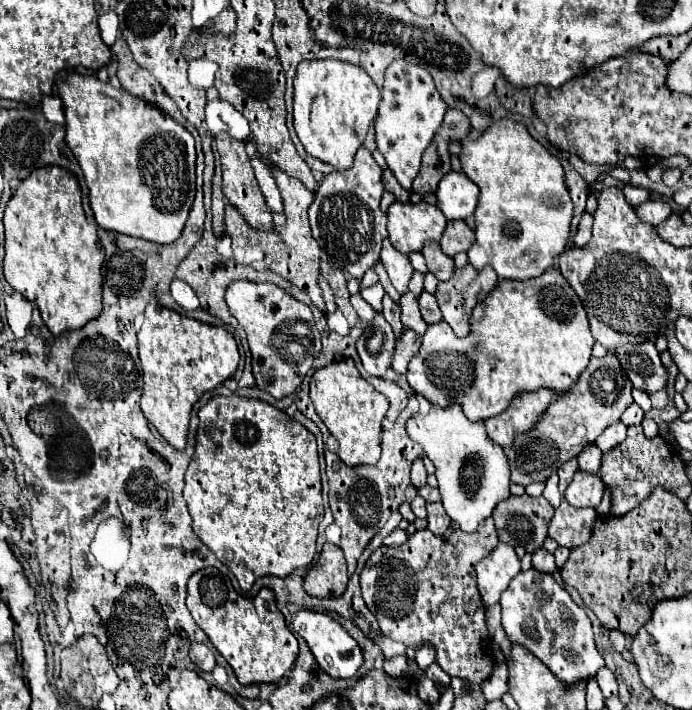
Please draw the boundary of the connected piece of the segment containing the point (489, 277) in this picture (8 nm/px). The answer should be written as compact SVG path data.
M473 266L455 268L453 276L439 282L435 298L441 308L443 320L455 330L457 336L469 334L469 320L473 306L481 302L497 284L497 274L493 268L473 270Z

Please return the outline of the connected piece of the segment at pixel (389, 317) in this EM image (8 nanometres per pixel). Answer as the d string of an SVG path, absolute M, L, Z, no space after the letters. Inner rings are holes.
M383 296L383 316L391 324L395 336L399 338L403 334L403 324L401 324L401 308L397 302L393 302L389 296Z

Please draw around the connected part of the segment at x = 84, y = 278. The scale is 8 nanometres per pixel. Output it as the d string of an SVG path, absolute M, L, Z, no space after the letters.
M43 166L33 170L19 188L13 192L5 208L5 278L21 292L29 302L33 302L47 324L47 328L59 336L65 330L77 330L85 322L95 320L101 314L101 264L103 254L99 244L91 244L87 238L87 220L81 206L81 188L75 178L65 168Z

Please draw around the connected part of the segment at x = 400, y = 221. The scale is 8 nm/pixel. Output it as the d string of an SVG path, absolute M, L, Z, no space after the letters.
M423 200L419 204L393 202L387 210L389 242L401 254L419 252L425 240L441 240L445 224L443 212Z

